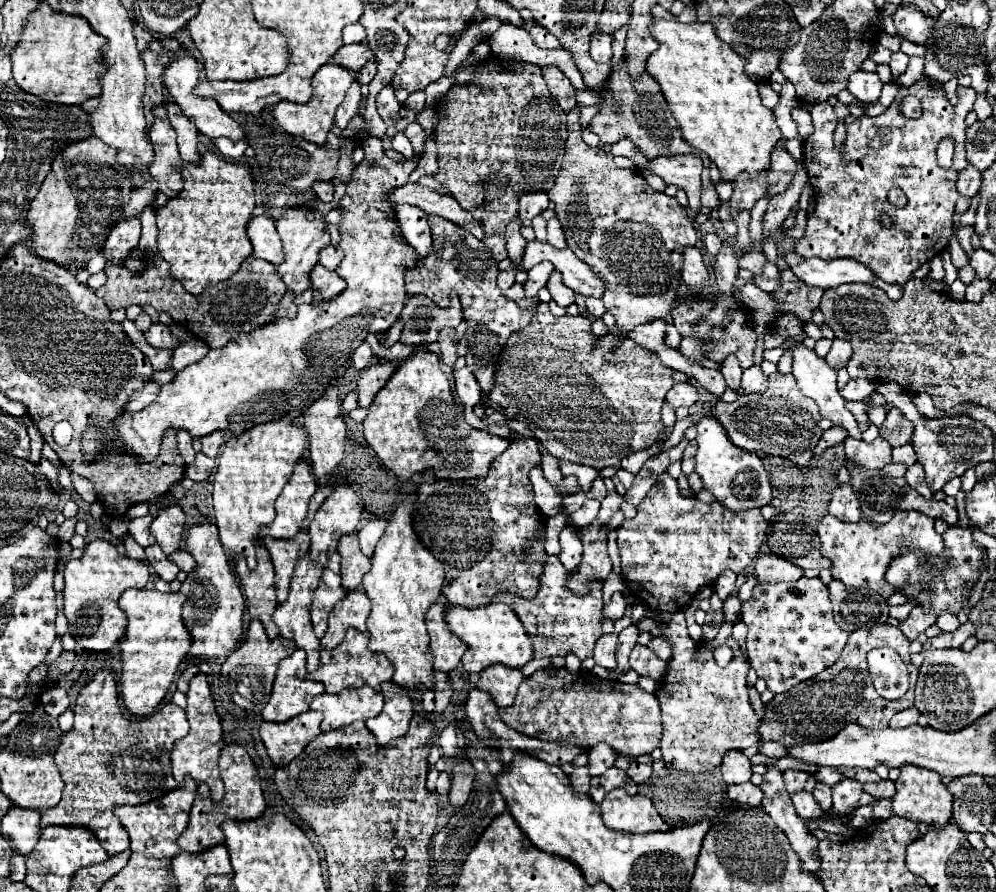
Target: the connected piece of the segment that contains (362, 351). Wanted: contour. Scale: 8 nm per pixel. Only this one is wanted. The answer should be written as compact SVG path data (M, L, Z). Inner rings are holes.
M362 342L362 346L357 348L352 356L352 364L357 370L366 369L372 361L372 350L368 346L368 342Z

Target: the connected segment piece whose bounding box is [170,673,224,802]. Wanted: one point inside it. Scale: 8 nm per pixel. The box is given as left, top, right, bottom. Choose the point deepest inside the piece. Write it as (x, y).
(197, 754)

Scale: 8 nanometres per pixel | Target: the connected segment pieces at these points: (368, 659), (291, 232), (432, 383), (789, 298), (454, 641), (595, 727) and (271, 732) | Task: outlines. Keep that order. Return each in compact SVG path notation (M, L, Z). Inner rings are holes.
M348 630L340 646L336 646L334 650L320 650L318 670L308 674L306 678L322 682L326 686L326 692L336 694L336 692L342 692L344 688L362 688L362 686L370 686L376 692L380 692L380 684L386 680L392 680L392 676L394 676L394 666L390 664L390 660L384 654L370 652L368 638L364 638L362 632Z
M294 208L294 210L288 210L286 214L282 214L276 222L278 234L280 234L282 244L284 244L284 262L278 266L278 278L296 296L310 288L308 270L312 270L312 266L318 262L318 252L324 246L330 244L330 236L326 232L324 216L320 216L318 212L314 212L314 214L316 214L316 220L308 220L306 218L306 208Z
M418 346L406 360L398 364L392 378L376 394L362 426L368 446L376 452L382 464L400 478L410 478L414 472L422 472L426 468L434 468L436 478L456 478L456 480L480 478L480 474L488 474L488 466L492 458L496 458L508 448L506 438L476 430L464 420L464 412L452 398L450 382L440 368L438 356L426 350L424 346Z
M790 270L780 272L780 274L782 274L780 276L782 284L774 296L784 304L784 312L796 314L802 322L812 320L816 308L820 306L820 298L822 298L824 290L804 284Z
M434 602L426 612L426 628L430 634L430 652L434 656L434 670L452 672L460 664L460 658L468 646L464 646L464 642L444 626L442 612L444 612L442 604Z
M542 668L524 678L516 694L516 702L500 708L500 718L508 728L524 736L542 740L570 742L592 748L598 742L608 742L620 756L650 754L662 738L660 704L656 694L648 694L638 686L618 680L602 680L592 672L568 672L566 668Z
M312 710L298 714L284 724L262 722L260 738L268 750L270 760L276 766L284 766L292 758L296 758L304 750L304 746L320 734L320 722L322 714L316 714Z

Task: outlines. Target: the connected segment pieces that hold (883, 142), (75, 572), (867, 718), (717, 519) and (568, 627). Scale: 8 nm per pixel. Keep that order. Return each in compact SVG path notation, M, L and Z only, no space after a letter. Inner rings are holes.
M922 78L916 84L900 90L900 100L896 98L888 110L876 118L864 116L856 118L852 114L846 116L848 126L848 152L836 154L834 148L834 128L836 128L836 116L828 102L816 104L810 108L814 132L804 140L804 168L810 178L810 186L814 190L814 212L808 216L808 226L804 236L796 242L796 254L800 258L856 258L858 262L864 262L872 270L876 270L876 276L880 276L888 284L906 284L916 268L932 260L936 254L940 254L948 246L948 236L952 234L952 216L954 206L958 200L956 180L958 170L964 166L964 140L966 140L966 126L964 118L972 110L976 102L976 90L958 86L958 102L952 106L944 94L942 84L932 78ZM906 96L916 96L922 102L922 116L920 118L906 118L900 112L900 104ZM944 136L952 136L956 144L954 162L952 168L940 168L936 162L936 146ZM890 188L902 188L908 196L908 204L904 208L896 208L888 202L886 194ZM880 214L892 216L892 226L882 228L880 226Z
M92 540L82 558L70 560L64 568L64 614L68 618L68 630L76 638L82 650L106 652L122 638L128 618L118 606L118 596L128 588L144 588L150 580L148 564L118 554L118 550L106 540Z
M879 624L873 629L854 630L840 658L832 666L828 666L816 678L810 678L792 686L786 694L774 696L774 700L764 706L764 718L760 720L760 726L758 726L760 740L774 740L774 742L780 742L782 746L792 746L800 742L818 742L818 740L836 736L842 730L842 726L850 722L862 724L866 728L886 728L894 714L914 704L915 684L919 674L918 667L912 662L906 662L910 677L908 692L898 700L886 700L878 696L878 692L870 684L866 654L881 645L893 646L894 638L905 638L905 635L899 628L888 624Z
M660 474L646 498L636 506L638 514L632 520L624 520L616 528L616 544L622 558L622 576L626 588L636 600L648 604L652 610L676 612L684 608L700 586L712 584L720 570L744 572L760 554L760 546L768 534L768 522L760 516L760 510L732 512L724 510L718 502L704 504L698 498L684 498L678 492L678 482L668 474Z
M548 556L544 574L540 576L540 590L532 600L518 598L514 594L496 594L492 598L492 602L504 602L516 612L530 640L534 642L534 658L566 656L572 652L584 660L592 656L594 644L602 636L602 582L592 582L592 590L588 594L576 594L568 588L568 576L570 572L562 566L558 556Z

